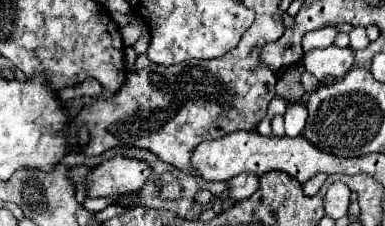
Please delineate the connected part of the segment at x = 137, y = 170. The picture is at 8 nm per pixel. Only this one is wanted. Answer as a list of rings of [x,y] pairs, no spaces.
[[[114,156],[104,160],[88,176],[88,196],[118,196],[140,190],[152,176],[152,166],[144,160]]]

